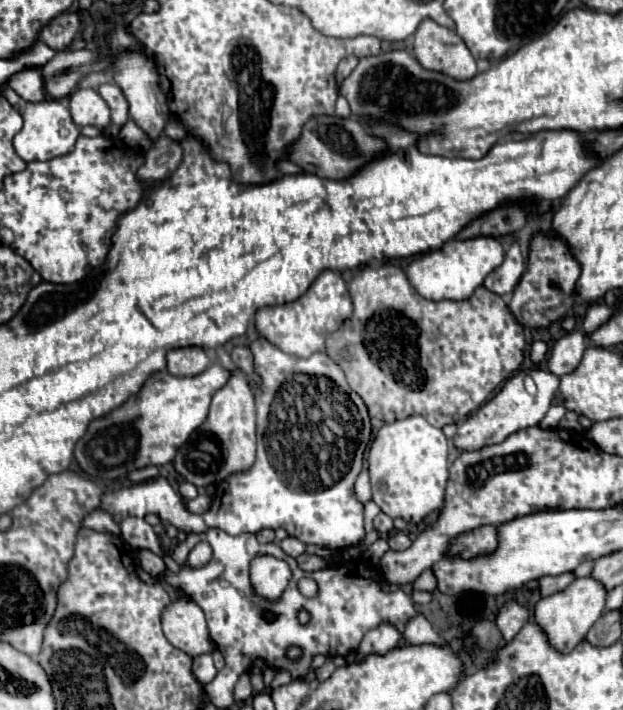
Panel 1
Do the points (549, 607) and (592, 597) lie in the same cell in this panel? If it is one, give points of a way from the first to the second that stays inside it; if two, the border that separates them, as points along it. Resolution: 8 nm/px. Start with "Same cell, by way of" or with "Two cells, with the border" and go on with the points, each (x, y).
Same cell, by way of (576, 604), (591, 593)

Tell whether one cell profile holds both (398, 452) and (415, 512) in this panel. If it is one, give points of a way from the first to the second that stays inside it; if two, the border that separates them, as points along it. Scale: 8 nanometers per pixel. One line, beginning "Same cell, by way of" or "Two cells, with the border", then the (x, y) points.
Same cell, by way of (404, 479), (418, 502)

